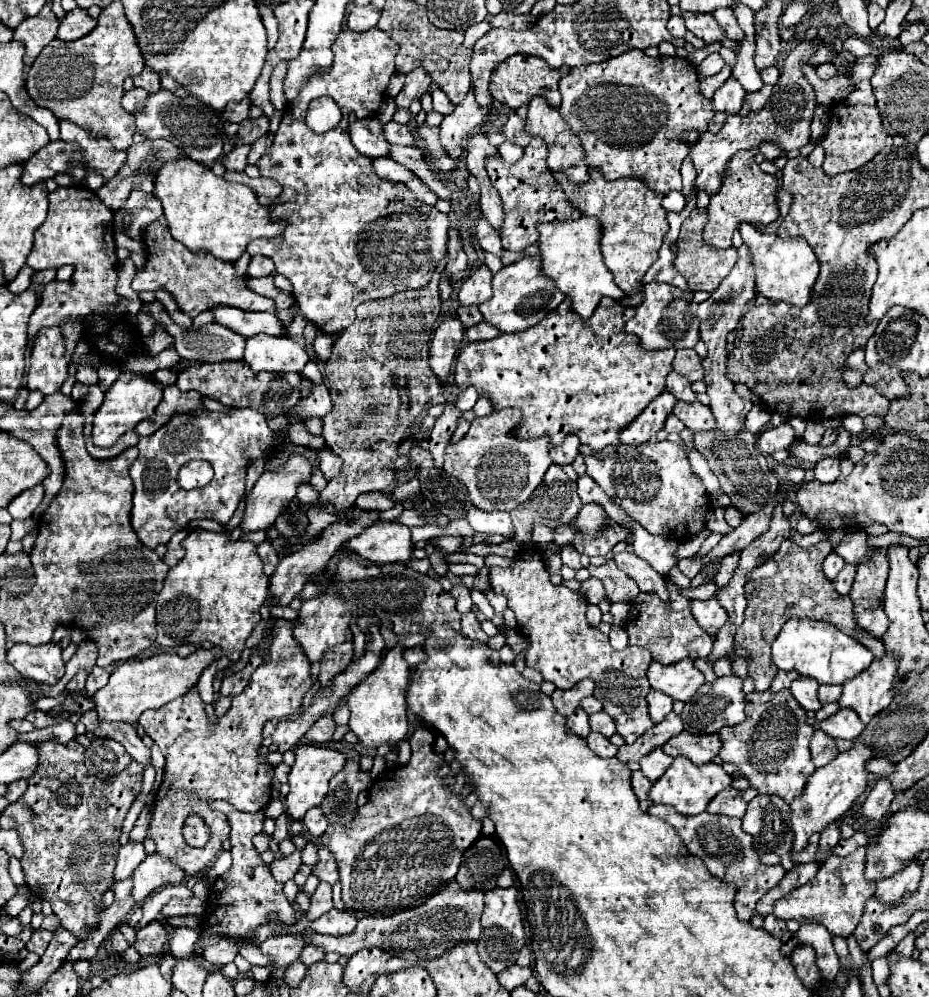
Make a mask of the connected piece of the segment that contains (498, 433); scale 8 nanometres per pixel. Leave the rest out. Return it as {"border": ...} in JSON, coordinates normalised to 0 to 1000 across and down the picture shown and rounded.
{"border":[[[559,410],[531,412],[524,418],[513,418],[505,434],[494,444],[479,450],[477,472],[492,478],[503,488],[507,505],[520,513],[552,513],[565,505],[593,466],[591,440],[561,442],[548,436],[557,426],[561,426]]]}

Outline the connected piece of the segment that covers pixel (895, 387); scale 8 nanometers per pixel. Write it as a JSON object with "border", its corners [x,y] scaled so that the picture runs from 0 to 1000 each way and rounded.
{"border":[[[938,338],[933,342],[933,372],[929,377],[929,382],[940,387],[945,394],[954,398],[957,402],[973,398],[977,394],[977,388],[970,378],[970,373],[959,368],[944,356],[944,338]]]}

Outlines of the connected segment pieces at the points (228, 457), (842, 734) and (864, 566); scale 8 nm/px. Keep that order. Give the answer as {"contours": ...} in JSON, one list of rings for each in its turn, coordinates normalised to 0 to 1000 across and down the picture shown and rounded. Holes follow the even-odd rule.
{"contours":[[[[251,410],[249,416],[231,412],[223,412],[216,418],[186,416],[184,422],[165,436],[152,438],[147,446],[150,458],[141,468],[141,480],[145,484],[141,527],[150,543],[167,551],[208,521],[229,521],[244,527],[264,494],[268,462],[272,458],[287,460],[290,452],[294,454],[292,444],[294,434],[287,428],[287,420],[274,410]],[[208,460],[227,464],[231,478],[219,490],[199,492],[191,484],[191,472]]],[[[903,711],[901,717],[879,725],[877,729],[895,737],[897,741],[916,741],[916,743],[922,741],[925,735],[931,731],[931,727],[927,725],[927,721],[918,711]]],[[[942,551],[935,563],[922,567],[922,577],[914,593],[920,625],[946,643],[950,641],[955,631],[955,619],[950,613],[950,593],[957,575],[955,569],[957,563],[950,551]]]]}

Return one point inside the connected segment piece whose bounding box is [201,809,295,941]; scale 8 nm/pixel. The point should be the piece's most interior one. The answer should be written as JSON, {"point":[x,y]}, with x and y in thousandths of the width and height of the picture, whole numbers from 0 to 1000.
{"point":[265,898]}

